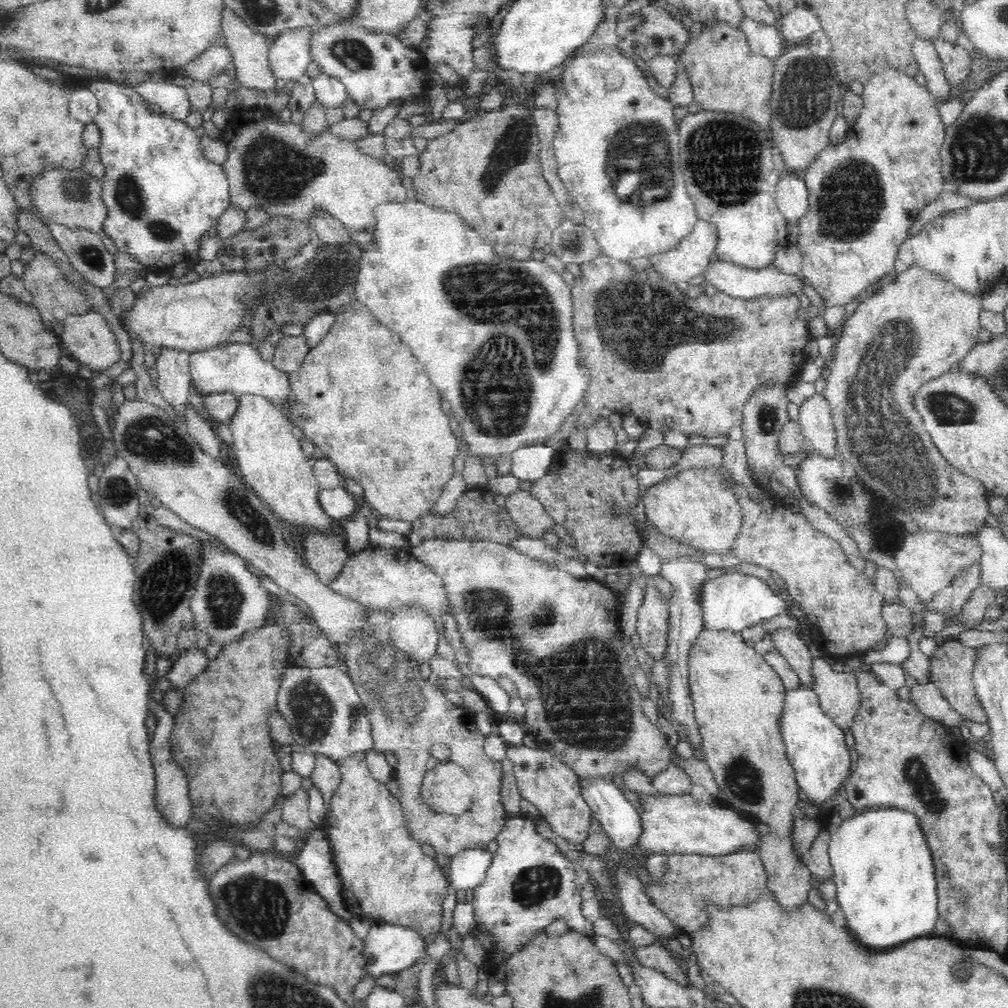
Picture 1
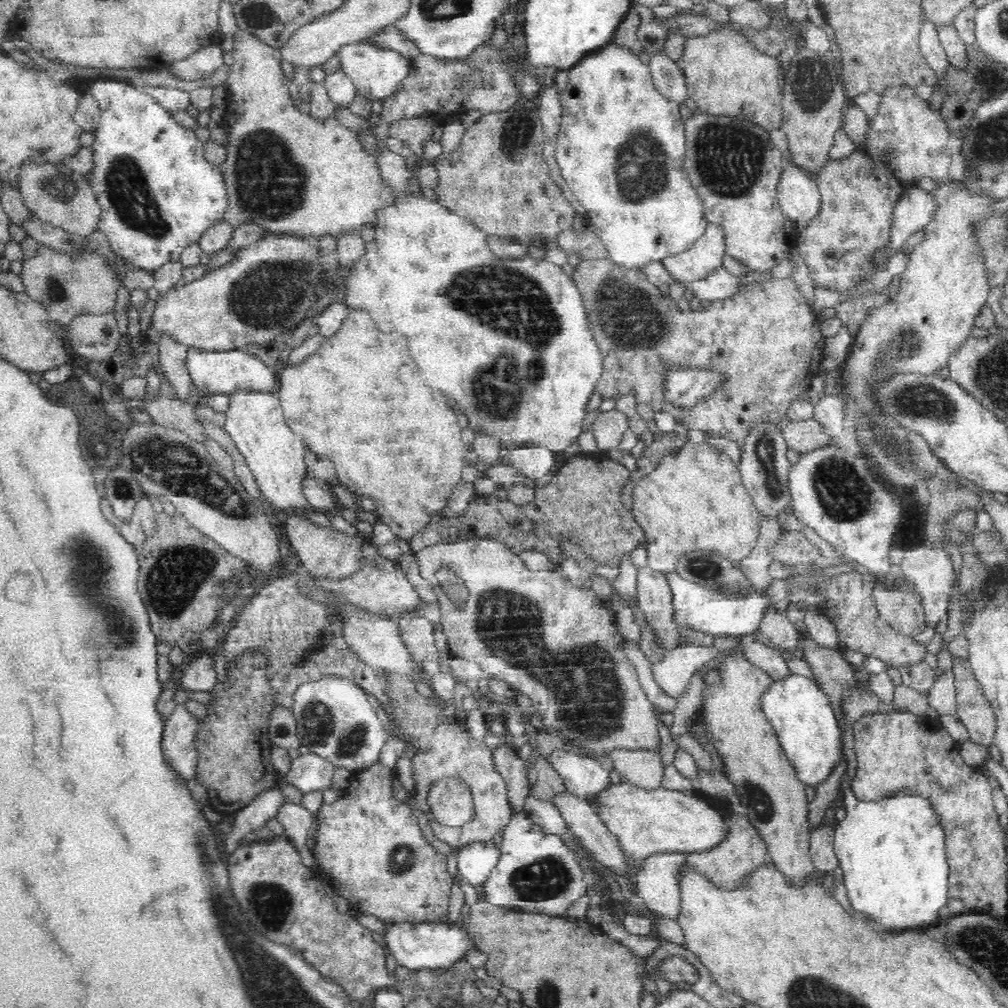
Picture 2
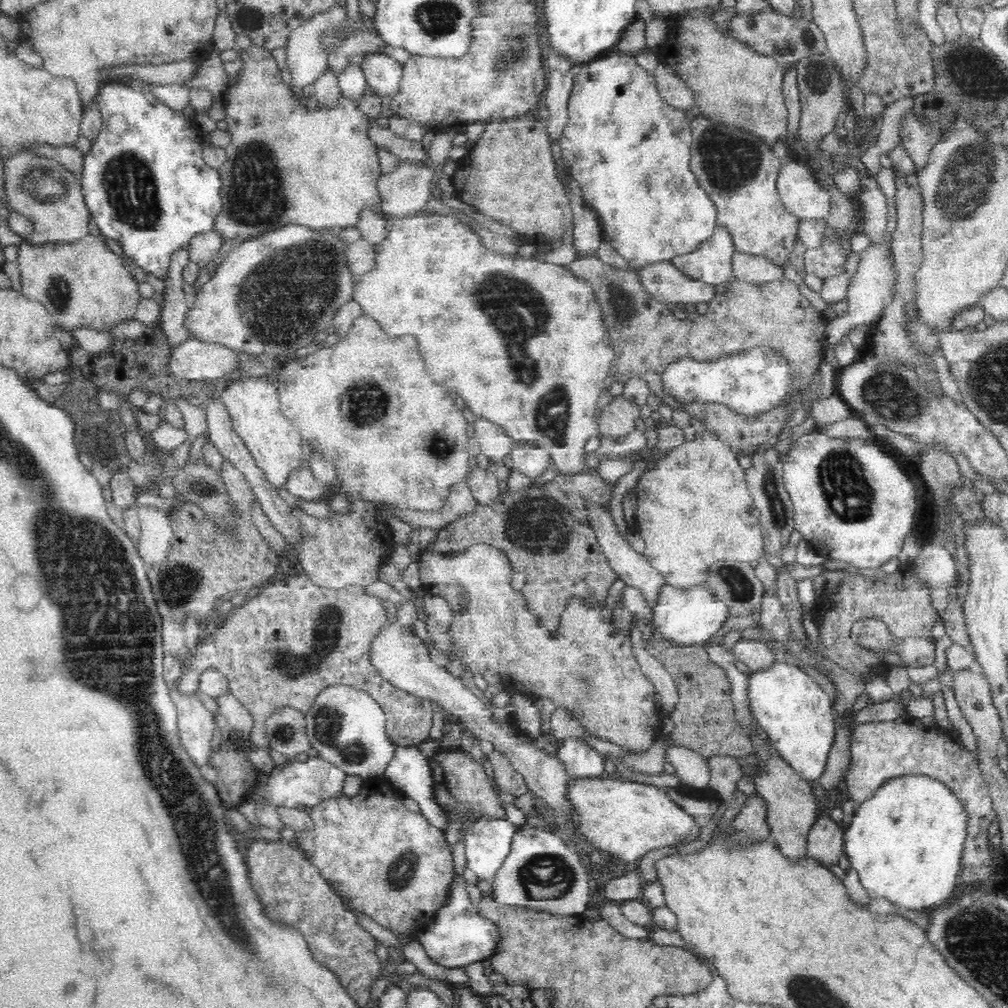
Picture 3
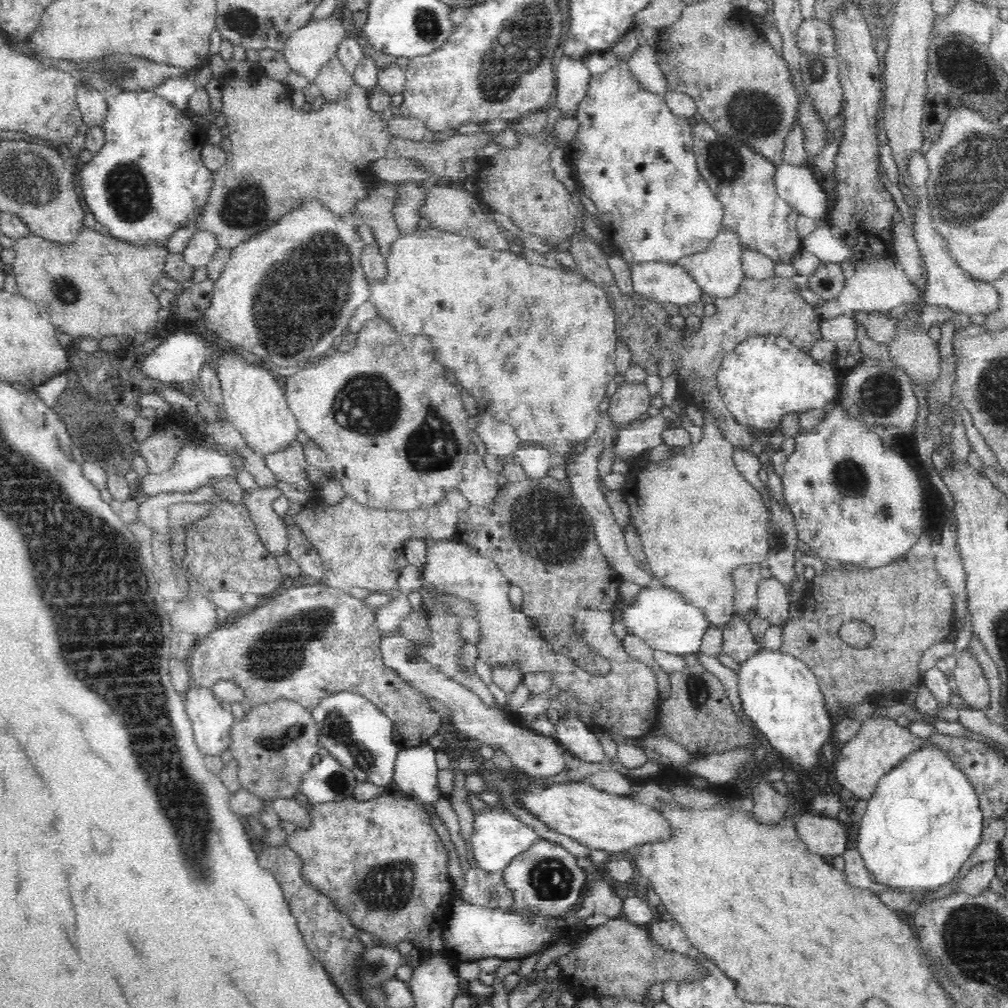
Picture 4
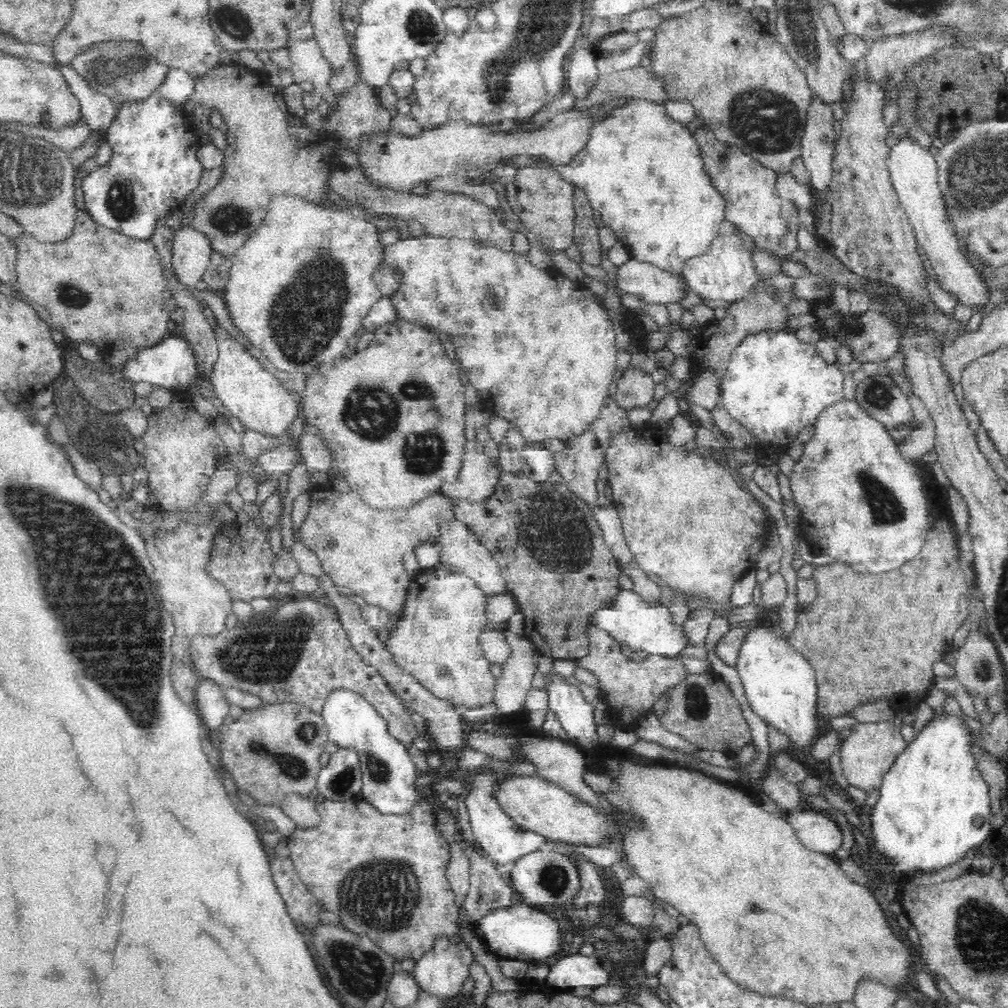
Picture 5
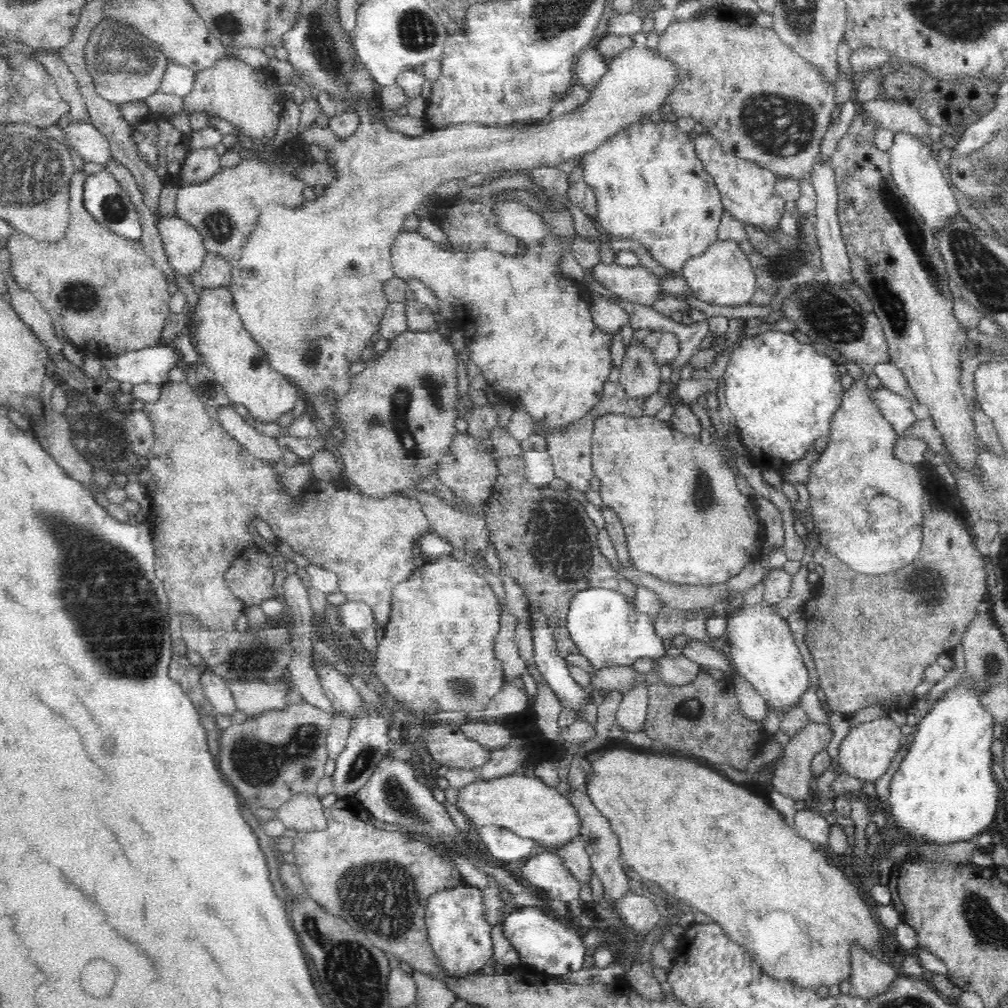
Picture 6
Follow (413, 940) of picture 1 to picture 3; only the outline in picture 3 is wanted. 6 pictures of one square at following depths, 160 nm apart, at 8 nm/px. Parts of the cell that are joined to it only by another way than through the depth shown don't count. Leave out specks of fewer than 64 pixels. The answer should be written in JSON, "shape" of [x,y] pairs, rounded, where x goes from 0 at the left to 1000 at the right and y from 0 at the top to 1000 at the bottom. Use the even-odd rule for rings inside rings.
{"shape":[[[454,865],[450,867],[448,887],[444,899],[438,900],[419,923],[408,928],[419,938],[421,946],[429,956],[435,956],[444,961],[459,960],[468,955],[479,954],[488,950],[493,937],[493,922],[491,919],[473,908],[473,901],[468,897],[462,875]]]}

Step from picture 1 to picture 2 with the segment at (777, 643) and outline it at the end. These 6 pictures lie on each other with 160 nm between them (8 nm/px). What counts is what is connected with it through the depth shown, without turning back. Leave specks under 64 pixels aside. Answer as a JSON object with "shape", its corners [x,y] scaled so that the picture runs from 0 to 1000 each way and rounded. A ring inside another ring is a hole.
{"shape":[[[764,605],[752,627],[763,633],[765,639],[778,649],[790,649],[795,644],[794,627],[776,608]]]}

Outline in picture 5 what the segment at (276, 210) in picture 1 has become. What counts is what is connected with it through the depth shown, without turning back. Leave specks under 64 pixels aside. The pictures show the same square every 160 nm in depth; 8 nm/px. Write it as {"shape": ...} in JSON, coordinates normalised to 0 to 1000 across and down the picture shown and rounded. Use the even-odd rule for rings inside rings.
{"shape":[[[217,63],[204,74],[194,78],[192,95],[178,104],[185,113],[190,113],[192,106],[198,102],[216,109],[221,121],[226,124],[227,131],[234,134],[234,149],[222,159],[220,176],[212,187],[198,194],[198,198],[193,202],[192,214],[188,218],[188,224],[208,237],[212,249],[219,250],[227,257],[230,257],[246,235],[261,223],[272,195],[280,192],[298,193],[308,200],[326,203],[327,199],[323,195],[325,188],[328,188],[326,179],[330,172],[338,167],[337,151],[354,153],[363,137],[384,135],[389,131],[386,108],[376,104],[373,88],[363,81],[357,80],[346,88],[332,92],[332,106],[330,109],[327,107],[327,112],[320,117],[318,126],[308,126],[302,117],[288,113],[279,87],[272,84],[261,86],[259,83],[254,71],[242,67],[241,64]]]}

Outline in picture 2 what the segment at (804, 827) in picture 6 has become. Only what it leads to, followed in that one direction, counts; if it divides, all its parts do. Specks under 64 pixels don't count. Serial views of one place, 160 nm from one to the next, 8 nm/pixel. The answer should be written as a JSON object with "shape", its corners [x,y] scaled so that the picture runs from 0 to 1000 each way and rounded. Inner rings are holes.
{"shape":[[[814,818],[804,826],[803,846],[809,863],[825,865],[831,861],[832,855],[826,842],[828,822],[821,818]]]}

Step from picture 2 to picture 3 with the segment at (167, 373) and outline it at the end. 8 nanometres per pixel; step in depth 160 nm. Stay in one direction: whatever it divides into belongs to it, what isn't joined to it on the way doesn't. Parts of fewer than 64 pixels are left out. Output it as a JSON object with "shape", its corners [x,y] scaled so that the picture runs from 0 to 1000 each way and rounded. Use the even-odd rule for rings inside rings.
{"shape":[[[177,248],[170,255],[167,272],[162,276],[163,298],[156,322],[170,347],[175,347],[179,341],[189,335],[182,324],[182,315],[188,300],[185,299],[185,292],[181,288],[184,281],[183,270],[188,259],[188,248]]]}

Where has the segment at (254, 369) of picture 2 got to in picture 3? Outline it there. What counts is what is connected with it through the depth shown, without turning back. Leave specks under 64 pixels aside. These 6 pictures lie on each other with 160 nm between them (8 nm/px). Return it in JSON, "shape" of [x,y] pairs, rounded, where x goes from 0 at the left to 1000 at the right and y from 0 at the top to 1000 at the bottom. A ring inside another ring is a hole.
{"shape":[[[188,335],[175,347],[170,347],[169,368],[179,378],[188,376],[191,379],[203,379],[238,371],[240,361],[233,348]]]}

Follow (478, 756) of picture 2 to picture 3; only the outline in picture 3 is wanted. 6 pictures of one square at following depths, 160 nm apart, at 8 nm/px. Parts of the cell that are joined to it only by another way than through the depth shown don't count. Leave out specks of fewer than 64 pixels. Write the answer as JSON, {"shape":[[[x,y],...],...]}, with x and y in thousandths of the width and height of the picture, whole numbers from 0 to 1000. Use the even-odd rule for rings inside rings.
{"shape":[[[436,743],[433,748],[427,748],[425,755],[431,796],[435,797],[441,812],[441,819],[438,822],[446,821],[450,815],[456,815],[458,828],[460,821],[477,814],[478,812],[500,813],[507,811],[506,792],[496,788],[490,774],[482,768],[478,758],[472,756],[466,746],[460,746],[458,743],[442,746]]]}

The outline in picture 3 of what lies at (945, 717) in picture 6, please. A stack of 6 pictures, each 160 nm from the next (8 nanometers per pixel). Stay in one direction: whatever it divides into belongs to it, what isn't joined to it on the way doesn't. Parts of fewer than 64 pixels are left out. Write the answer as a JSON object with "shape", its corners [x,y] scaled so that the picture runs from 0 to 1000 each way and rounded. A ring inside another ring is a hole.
{"shape":[[[916,768],[913,770],[903,770],[885,772],[881,776],[878,776],[870,787],[867,788],[863,794],[856,796],[854,799],[849,799],[849,803],[845,810],[845,815],[841,817],[841,821],[836,824],[836,845],[839,846],[842,853],[843,861],[848,863],[851,868],[852,876],[858,883],[858,888],[863,893],[869,893],[869,891],[879,891],[885,899],[889,899],[889,904],[895,906],[904,903],[915,903],[915,901],[930,901],[942,895],[944,887],[946,887],[946,879],[948,879],[948,869],[951,864],[953,847],[954,847],[954,836],[958,829],[958,807],[955,806],[953,798],[947,793],[945,788],[930,774],[925,774]]]}

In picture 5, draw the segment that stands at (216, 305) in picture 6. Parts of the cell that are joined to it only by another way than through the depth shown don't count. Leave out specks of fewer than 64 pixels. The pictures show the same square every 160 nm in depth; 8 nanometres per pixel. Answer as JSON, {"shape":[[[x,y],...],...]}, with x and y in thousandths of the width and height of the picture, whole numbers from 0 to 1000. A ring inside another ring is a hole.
{"shape":[[[219,324],[213,325],[217,353],[212,361],[212,369],[207,377],[211,388],[224,407],[234,413],[245,427],[261,431],[266,435],[284,434],[292,417],[298,412],[294,391],[286,388],[273,372],[264,368],[230,332]]]}

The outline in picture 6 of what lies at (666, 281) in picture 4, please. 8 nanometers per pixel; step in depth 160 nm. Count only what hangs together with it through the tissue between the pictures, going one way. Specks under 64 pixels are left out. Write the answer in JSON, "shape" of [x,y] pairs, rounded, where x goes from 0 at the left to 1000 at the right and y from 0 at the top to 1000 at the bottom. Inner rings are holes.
{"shape":[[[595,261],[590,267],[590,274],[611,294],[637,304],[647,304],[658,291],[655,274],[636,261],[631,264]]]}

